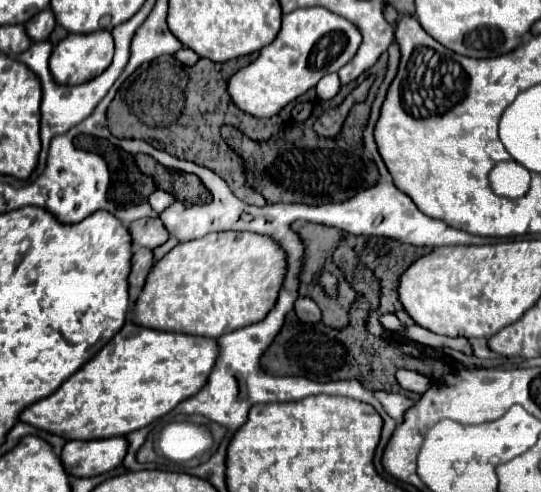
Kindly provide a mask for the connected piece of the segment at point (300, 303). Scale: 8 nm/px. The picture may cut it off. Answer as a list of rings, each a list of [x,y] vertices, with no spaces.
[[[298,298],[294,302],[294,312],[302,322],[320,322],[320,308],[310,298]]]

